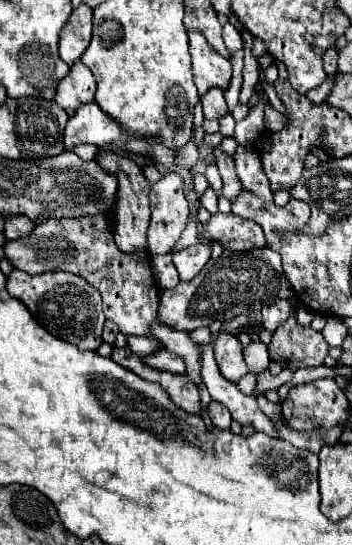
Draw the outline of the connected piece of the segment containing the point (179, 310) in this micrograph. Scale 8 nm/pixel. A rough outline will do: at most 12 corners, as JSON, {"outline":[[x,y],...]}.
{"outline":[[269,246],[223,252],[165,290],[159,316],[193,332],[261,312],[293,288]]}

